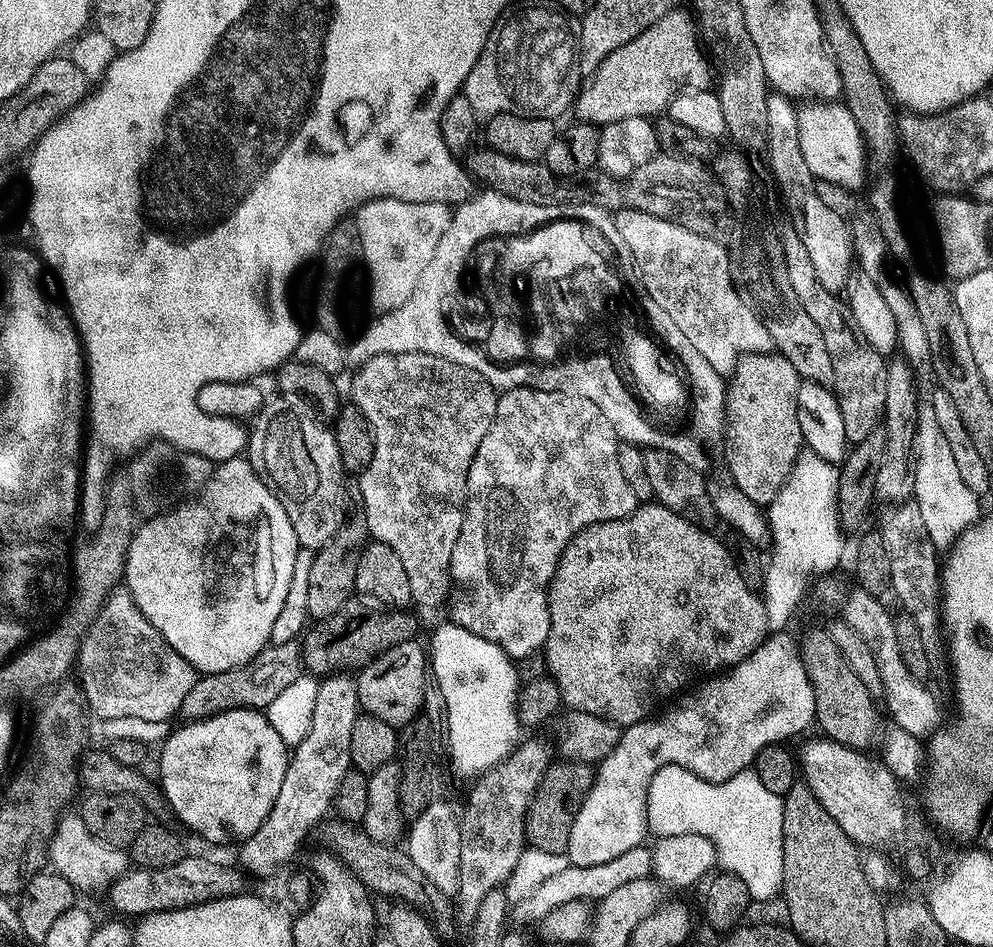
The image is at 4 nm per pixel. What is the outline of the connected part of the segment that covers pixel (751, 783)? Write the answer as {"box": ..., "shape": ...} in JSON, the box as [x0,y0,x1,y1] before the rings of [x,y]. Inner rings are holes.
{"box":[646,764,784,901],"shape":[[[667,764],[665,768],[659,768],[652,776],[652,781],[648,784],[648,811],[646,813],[646,828],[649,833],[653,832],[653,837],[673,836],[674,834],[702,834],[710,838],[713,844],[718,846],[718,864],[723,871],[735,872],[737,874],[749,874],[750,883],[748,889],[753,901],[768,900],[772,895],[779,893],[784,887],[784,871],[782,870],[782,818],[784,817],[784,798],[778,794],[770,794],[766,786],[762,786],[762,781],[758,779],[758,774],[754,770],[739,772],[734,778],[724,780],[720,784],[711,784],[704,779],[703,775],[691,772],[682,764]]]}

